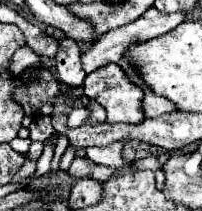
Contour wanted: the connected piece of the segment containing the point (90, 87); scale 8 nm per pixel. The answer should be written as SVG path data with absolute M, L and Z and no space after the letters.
M106 64L94 70L84 80L84 92L94 98L108 112L106 122L128 122L138 124L144 120L140 100L142 88L128 80L120 64Z

